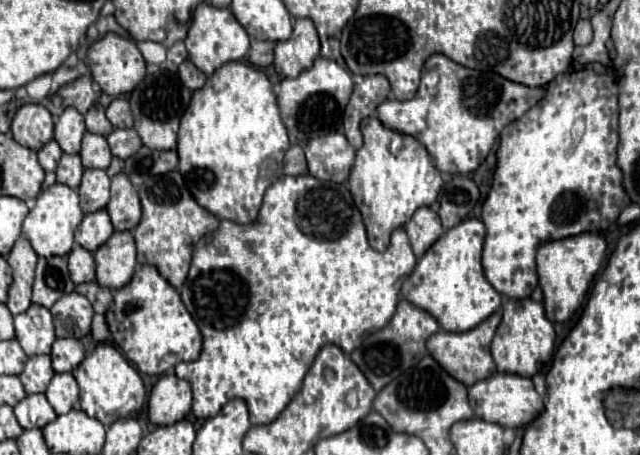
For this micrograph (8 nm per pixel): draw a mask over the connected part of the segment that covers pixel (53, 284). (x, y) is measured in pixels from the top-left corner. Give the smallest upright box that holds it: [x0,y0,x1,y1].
[33,258,75,308]

